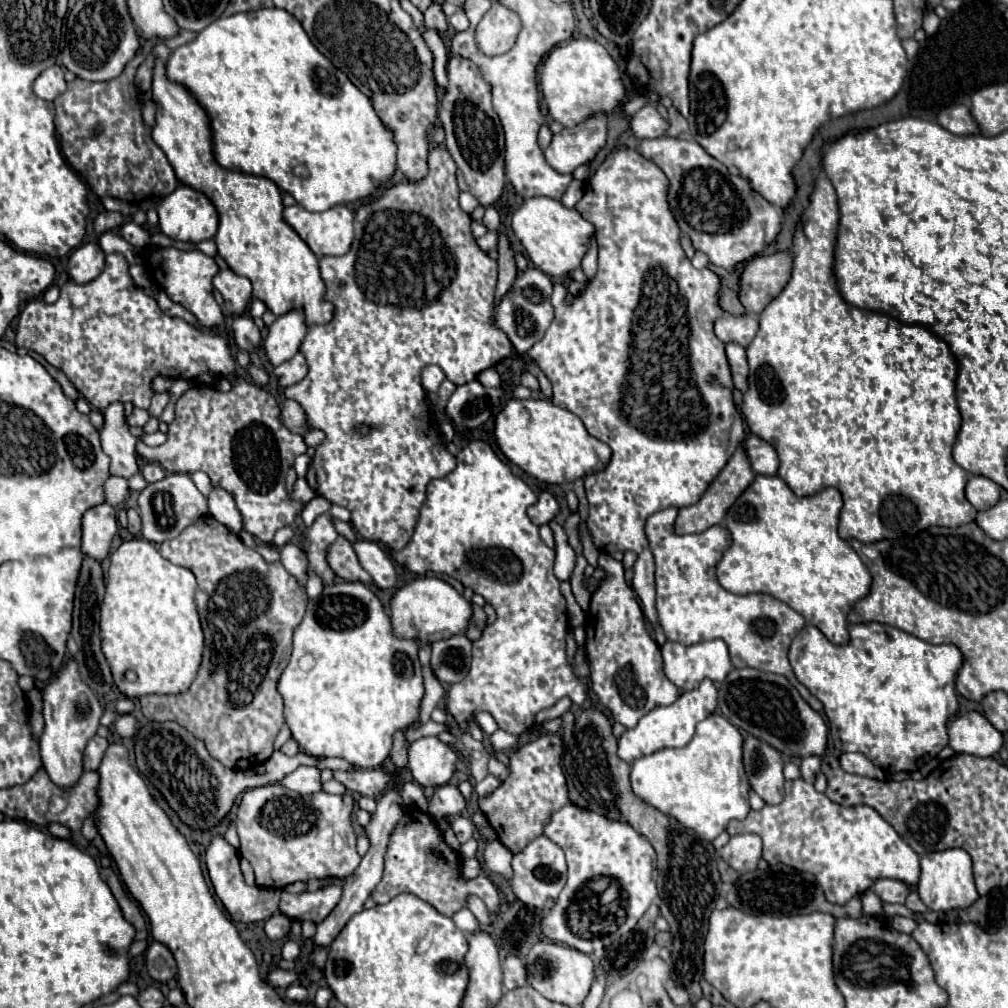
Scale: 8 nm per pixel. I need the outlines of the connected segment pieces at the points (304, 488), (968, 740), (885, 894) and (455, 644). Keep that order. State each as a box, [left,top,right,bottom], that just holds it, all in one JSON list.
[[293,478,315,504],[949,712,1003,758],[871,880,909,904],[431,634,471,682]]

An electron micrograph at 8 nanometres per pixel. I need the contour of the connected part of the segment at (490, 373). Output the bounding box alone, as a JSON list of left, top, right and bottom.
[477,367,501,387]

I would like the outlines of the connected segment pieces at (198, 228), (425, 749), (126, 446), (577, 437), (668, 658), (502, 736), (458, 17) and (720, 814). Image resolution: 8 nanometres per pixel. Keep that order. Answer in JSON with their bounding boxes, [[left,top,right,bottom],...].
[[157,186,219,242],[409,736,457,788],[99,402,137,478],[495,398,611,484],[661,640,733,690],[489,730,519,756],[449,10,469,32],[631,714,749,840]]

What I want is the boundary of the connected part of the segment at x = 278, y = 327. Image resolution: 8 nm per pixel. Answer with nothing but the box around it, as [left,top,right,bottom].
[265,308,307,366]

